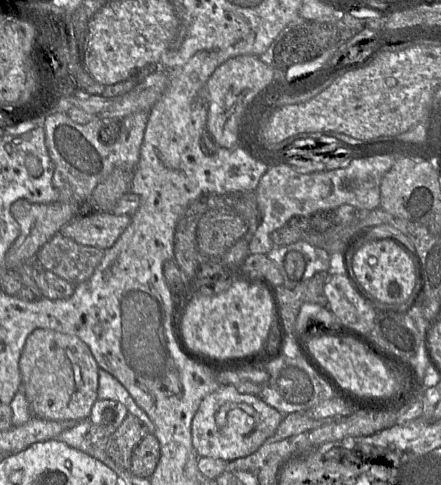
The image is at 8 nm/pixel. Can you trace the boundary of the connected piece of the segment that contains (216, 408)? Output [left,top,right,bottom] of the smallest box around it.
[192,385,284,461]

